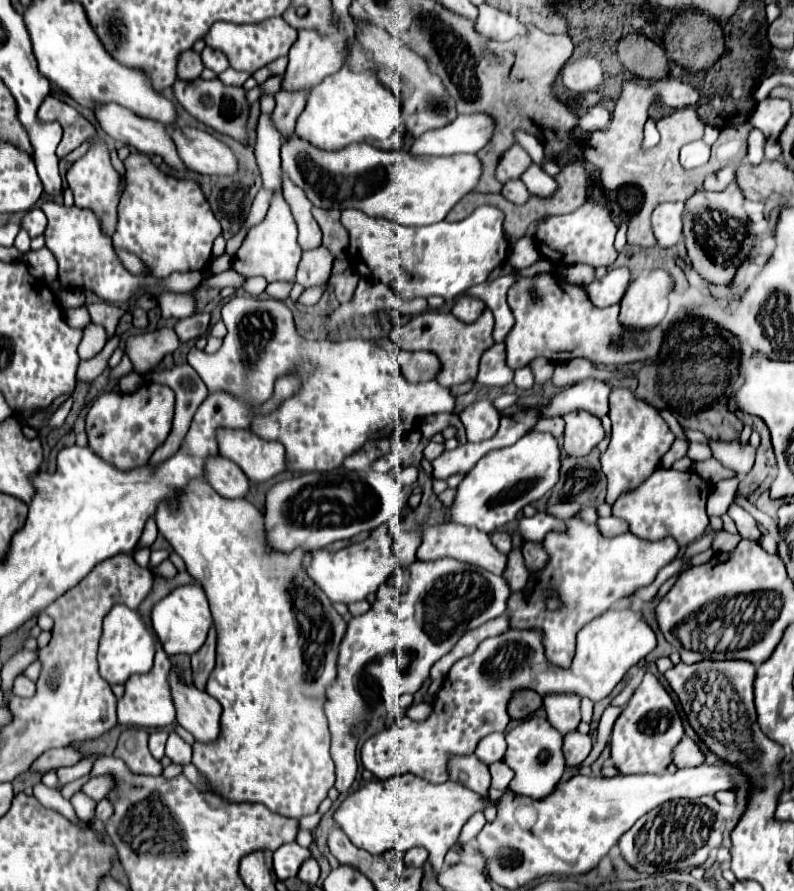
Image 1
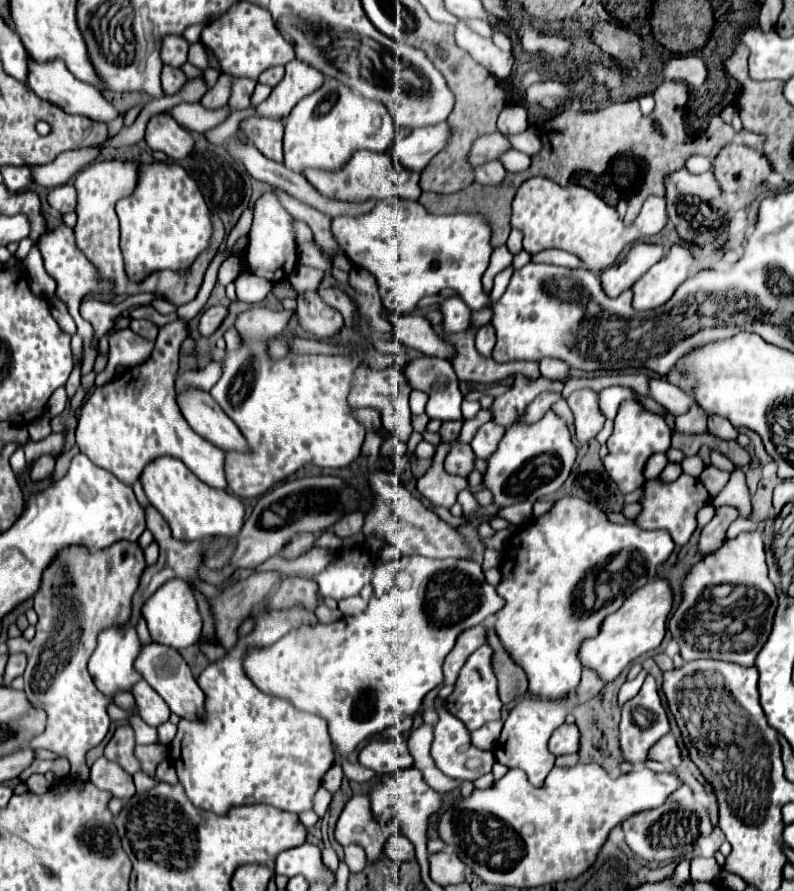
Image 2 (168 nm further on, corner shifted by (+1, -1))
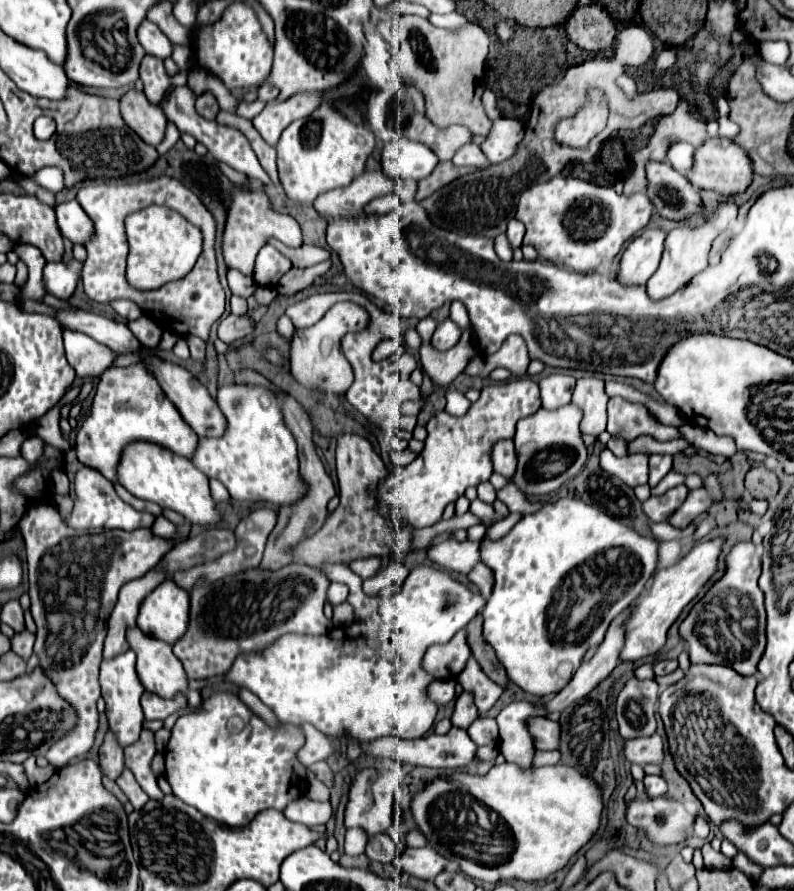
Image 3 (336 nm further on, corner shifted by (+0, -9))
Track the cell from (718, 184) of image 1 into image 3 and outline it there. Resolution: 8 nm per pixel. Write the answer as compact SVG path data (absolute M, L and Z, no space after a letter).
M672 141L666 153L666 161L680 173L686 173L694 163L694 147L684 141Z

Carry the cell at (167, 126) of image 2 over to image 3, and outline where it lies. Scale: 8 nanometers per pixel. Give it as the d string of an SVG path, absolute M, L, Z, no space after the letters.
M128 89L120 97L120 113L126 125L148 145L158 145L162 141L166 115L158 105L152 105L142 91Z

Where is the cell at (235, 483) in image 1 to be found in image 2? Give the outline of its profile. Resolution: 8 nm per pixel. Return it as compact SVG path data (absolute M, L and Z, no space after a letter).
M177 317L173 323L167 323L159 329L159 337L155 341L155 349L151 353L151 357L139 365L139 367L131 367L125 369L125 373L121 377L117 377L115 381L95 389L91 393L91 397L85 401L85 405L81 407L81 417L79 417L79 425L77 425L77 445L81 449L81 453L85 453L97 467L107 469L109 473L113 473L119 481L133 485L135 479L139 479L141 471L145 465L149 465L153 459L157 457L175 457L181 459L203 483L215 487L215 489L227 489L227 477L225 477L225 451L221 451L219 447L211 445L207 439L203 439L201 435L197 435L189 423L185 423L185 417L181 415L179 407L177 407L177 399L175 399L175 375L177 375L177 367L179 367L179 347L187 337L187 321Z

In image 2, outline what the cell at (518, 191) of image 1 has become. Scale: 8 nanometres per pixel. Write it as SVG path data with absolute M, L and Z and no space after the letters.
M491 161L481 167L473 167L473 171L477 177L477 183L481 183L481 185L501 185L507 175L505 167L501 167L499 161Z

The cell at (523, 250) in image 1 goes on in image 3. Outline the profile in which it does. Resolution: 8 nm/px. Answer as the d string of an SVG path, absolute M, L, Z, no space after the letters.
M512 219L508 223L508 231L506 233L508 233L508 239L510 239L512 247L520 247L522 245L522 237L524 237L524 225L522 225L522 221Z

